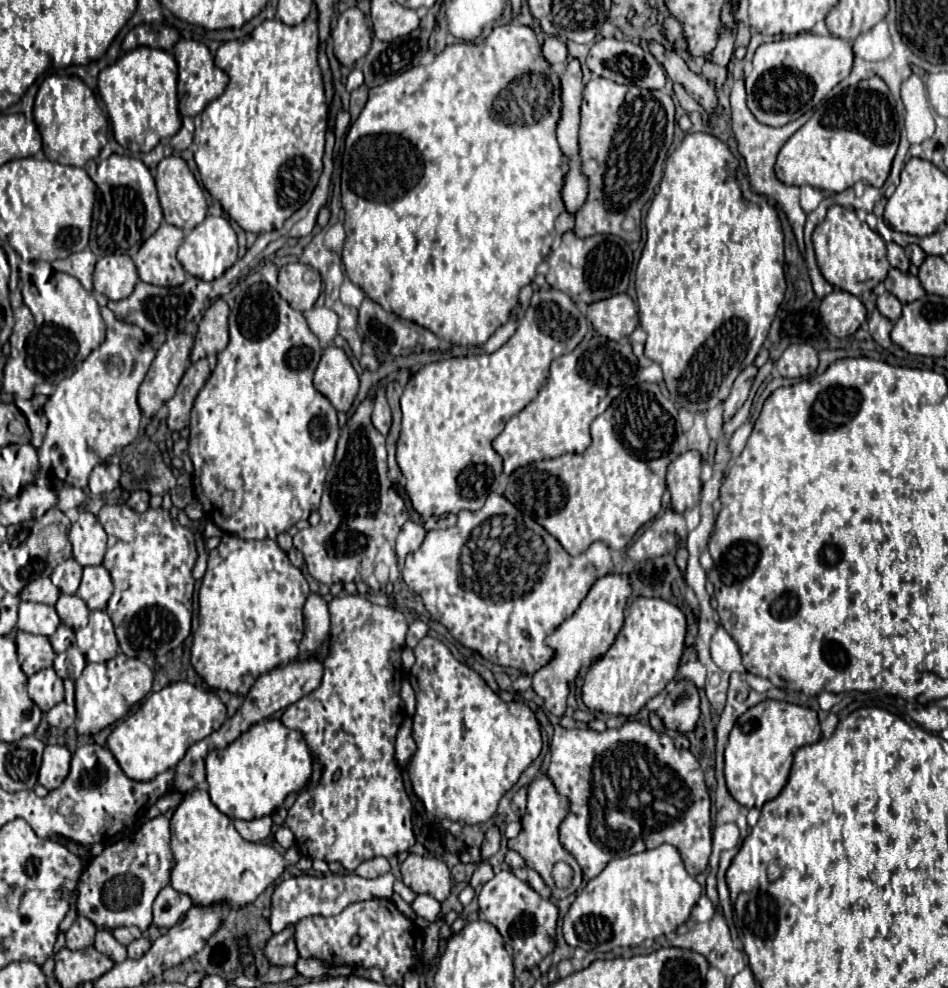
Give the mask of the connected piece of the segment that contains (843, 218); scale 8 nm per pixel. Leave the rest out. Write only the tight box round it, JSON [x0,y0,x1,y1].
[814,204,890,296]

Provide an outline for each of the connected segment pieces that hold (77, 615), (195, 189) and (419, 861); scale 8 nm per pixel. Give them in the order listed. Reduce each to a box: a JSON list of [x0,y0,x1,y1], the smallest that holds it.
[[56,594,90,630],[156,156,208,234],[402,853,452,902]]

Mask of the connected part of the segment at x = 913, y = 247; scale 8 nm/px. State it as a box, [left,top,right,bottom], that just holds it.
[906,244,926,266]

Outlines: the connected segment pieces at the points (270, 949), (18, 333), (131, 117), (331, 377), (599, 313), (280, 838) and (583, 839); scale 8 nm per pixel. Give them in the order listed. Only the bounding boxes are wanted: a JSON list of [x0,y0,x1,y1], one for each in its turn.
[[264,924,296,966],[9,305,34,351],[98,48,182,154],[314,346,358,412],[588,294,640,342],[274,826,296,850],[548,720,712,878]]

